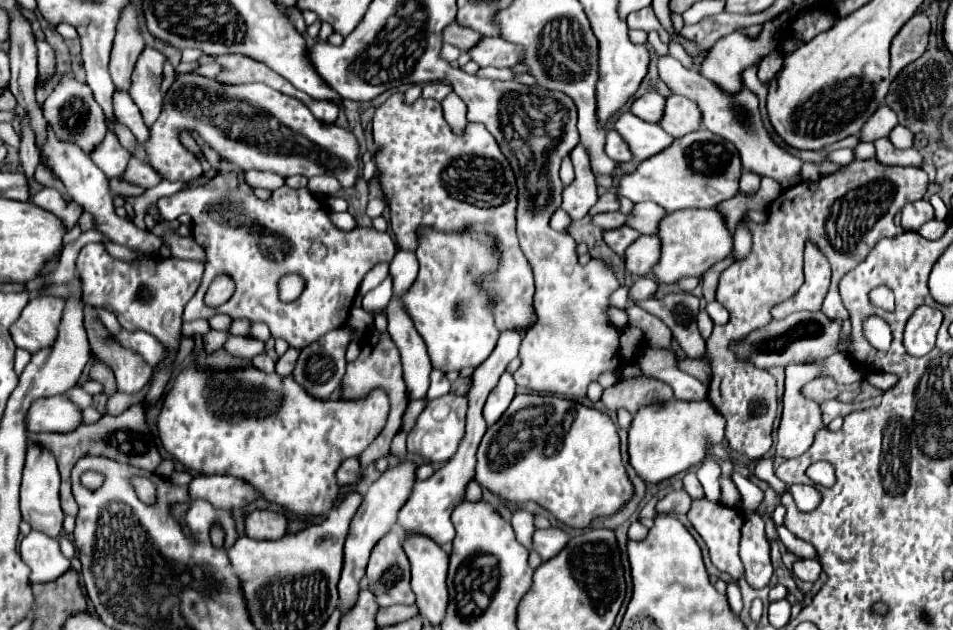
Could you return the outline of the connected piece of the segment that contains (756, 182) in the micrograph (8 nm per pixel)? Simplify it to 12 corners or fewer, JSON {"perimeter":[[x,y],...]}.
{"perimeter":[[742,173],[740,189],[754,193],[760,187],[756,173]]}

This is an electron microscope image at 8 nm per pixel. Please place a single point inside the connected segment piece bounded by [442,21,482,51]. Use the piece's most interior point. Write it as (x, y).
(462, 37)

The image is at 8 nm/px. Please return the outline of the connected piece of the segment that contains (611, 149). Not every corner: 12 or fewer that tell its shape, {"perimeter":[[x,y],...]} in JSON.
{"perimeter":[[606,133],[604,153],[616,163],[632,161],[618,133]]}

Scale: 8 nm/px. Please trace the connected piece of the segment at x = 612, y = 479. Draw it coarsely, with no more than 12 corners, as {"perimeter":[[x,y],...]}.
{"perimeter":[[516,395],[476,481],[584,529],[634,497],[598,409]]}

